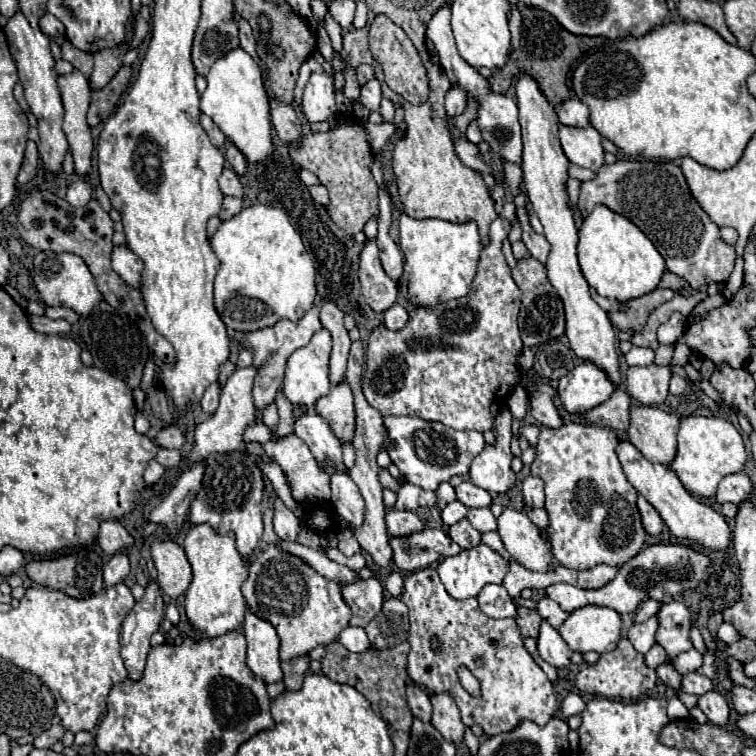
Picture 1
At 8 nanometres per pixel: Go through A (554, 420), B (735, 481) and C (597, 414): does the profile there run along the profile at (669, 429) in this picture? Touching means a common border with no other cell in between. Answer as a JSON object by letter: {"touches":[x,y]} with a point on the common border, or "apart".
{"A":"apart","B":"apart","C":{"touches":[628,417]}}

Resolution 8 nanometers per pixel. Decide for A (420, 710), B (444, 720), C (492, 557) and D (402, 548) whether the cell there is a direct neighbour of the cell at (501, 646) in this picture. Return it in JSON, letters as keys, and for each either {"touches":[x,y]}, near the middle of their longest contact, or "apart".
{"A":{"touches":[420,686]},"B":{"touches":[455,703]},"C":{"touches":[447,590]},"D":{"touches":[418,569]}}

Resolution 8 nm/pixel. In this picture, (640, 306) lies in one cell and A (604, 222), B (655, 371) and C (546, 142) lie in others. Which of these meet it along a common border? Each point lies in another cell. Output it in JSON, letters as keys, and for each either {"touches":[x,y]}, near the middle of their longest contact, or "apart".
{"A":{"touches":[641,295]},"B":"apart","C":{"touches":[611,321]}}

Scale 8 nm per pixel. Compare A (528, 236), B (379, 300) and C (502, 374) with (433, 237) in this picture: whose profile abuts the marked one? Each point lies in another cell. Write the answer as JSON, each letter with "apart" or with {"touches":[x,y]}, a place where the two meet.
{"A":"apart","B":{"touches":[398,289]},"C":{"touches":[464,295]}}

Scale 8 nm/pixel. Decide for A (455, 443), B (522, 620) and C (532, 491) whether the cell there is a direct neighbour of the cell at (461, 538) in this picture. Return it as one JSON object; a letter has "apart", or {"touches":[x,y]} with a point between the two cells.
{"A":"apart","B":"apart","C":"apart"}

